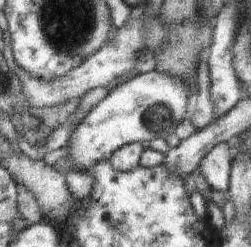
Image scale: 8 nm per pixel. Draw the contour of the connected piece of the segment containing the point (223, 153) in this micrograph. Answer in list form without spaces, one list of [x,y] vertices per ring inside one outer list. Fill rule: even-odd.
[[[220,142],[206,152],[197,168],[212,188],[226,192],[229,189],[231,162],[230,145]]]

